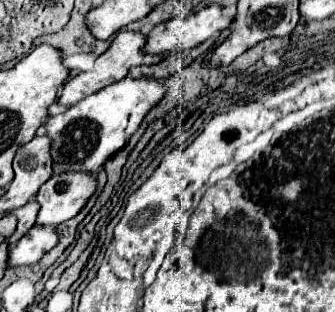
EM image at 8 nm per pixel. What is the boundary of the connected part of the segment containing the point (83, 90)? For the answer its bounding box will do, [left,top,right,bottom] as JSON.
[58,31,160,107]

